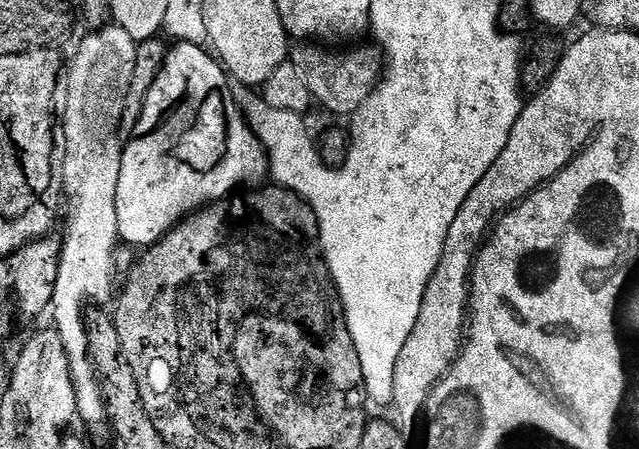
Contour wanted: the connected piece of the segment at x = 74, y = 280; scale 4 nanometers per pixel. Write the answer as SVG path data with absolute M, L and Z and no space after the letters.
M115 24L82 36L77 52L68 62L67 80L63 85L65 158L61 164L61 184L67 198L67 209L69 205L69 226L63 232L51 314L52 324L61 336L65 357L71 367L71 379L75 383L77 396L77 417L89 425L104 426L106 417L96 372L89 358L85 312L90 303L101 307L109 296L114 296L113 273L115 254L119 248L115 191L119 187L123 152L121 120L123 103L127 103L127 87L131 87L131 75L135 72L138 44L131 39L131 35L127 35L127 31L123 31L123 27Z

